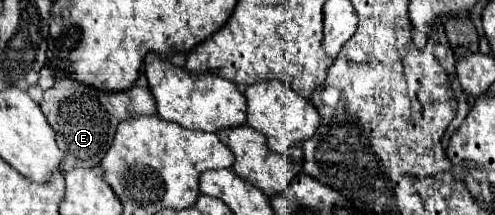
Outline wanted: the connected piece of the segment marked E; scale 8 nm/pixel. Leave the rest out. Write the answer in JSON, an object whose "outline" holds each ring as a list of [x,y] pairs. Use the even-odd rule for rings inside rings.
{"outline":[[[57,73],[55,85],[45,91],[41,111],[57,135],[57,145],[65,153],[61,163],[63,171],[75,167],[95,167],[111,147],[119,121],[133,115],[153,115],[155,99],[147,87],[133,85],[129,91],[101,91],[83,85],[69,73]]]}

